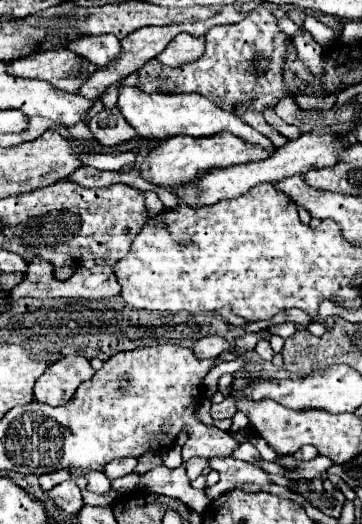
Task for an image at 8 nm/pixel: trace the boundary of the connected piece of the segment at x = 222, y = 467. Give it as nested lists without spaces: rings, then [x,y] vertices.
[[[214,457],[208,459],[208,467],[212,471],[220,473],[220,481],[214,487],[205,489],[207,497],[213,501],[232,487],[238,487],[240,483],[256,483],[256,485],[270,485],[268,473],[258,469],[256,465],[248,465],[244,461],[232,459],[232,457]]]

